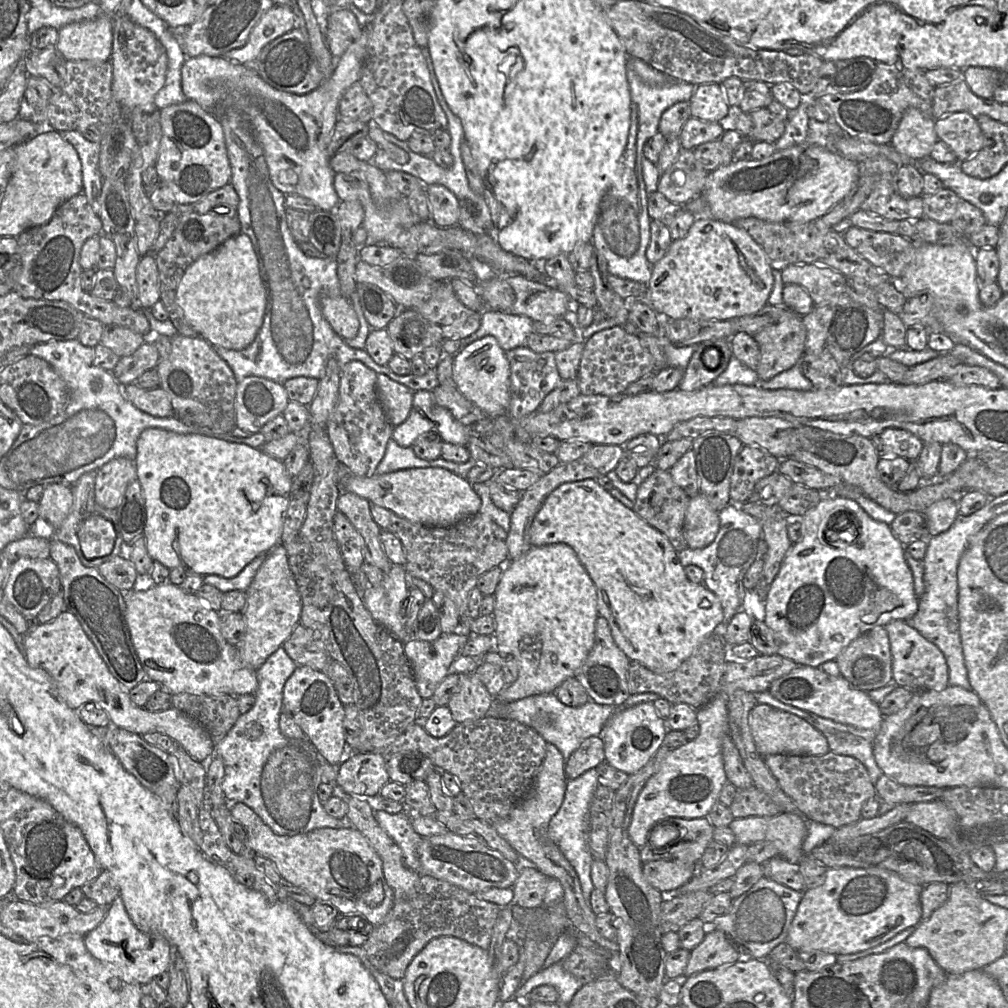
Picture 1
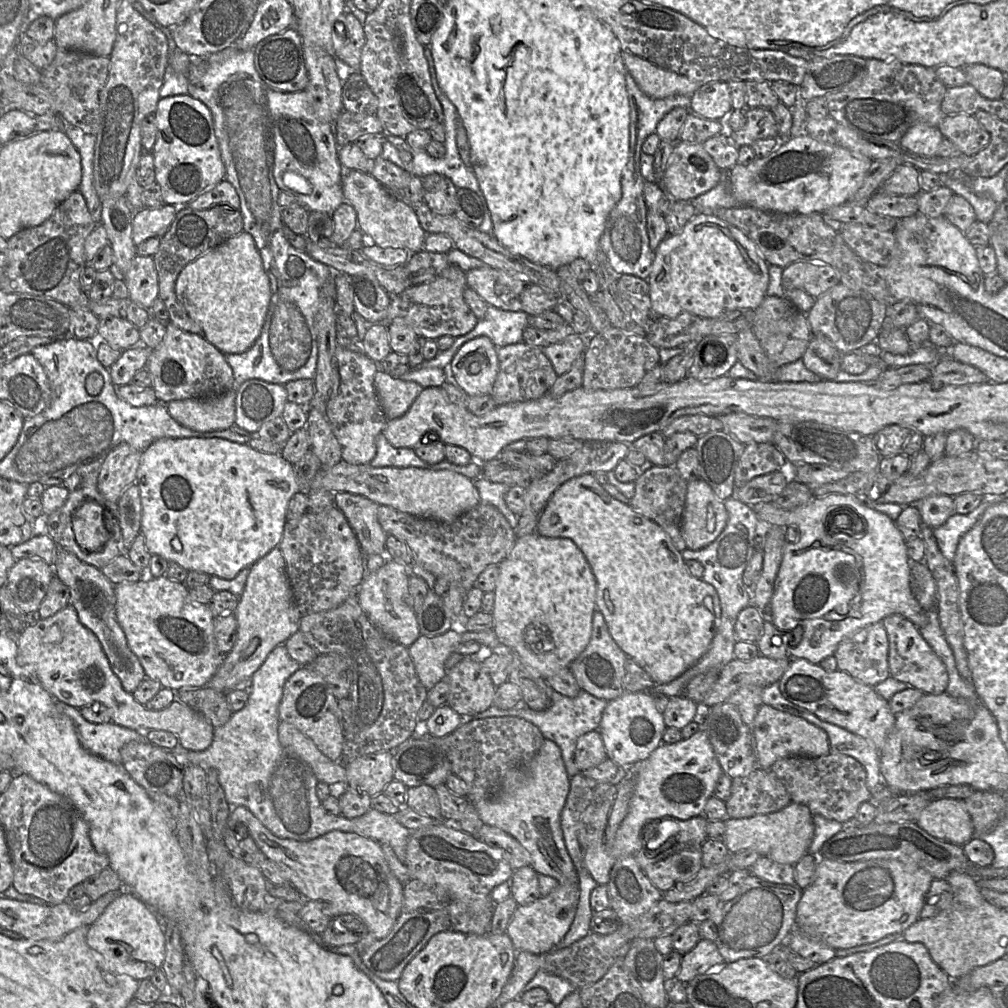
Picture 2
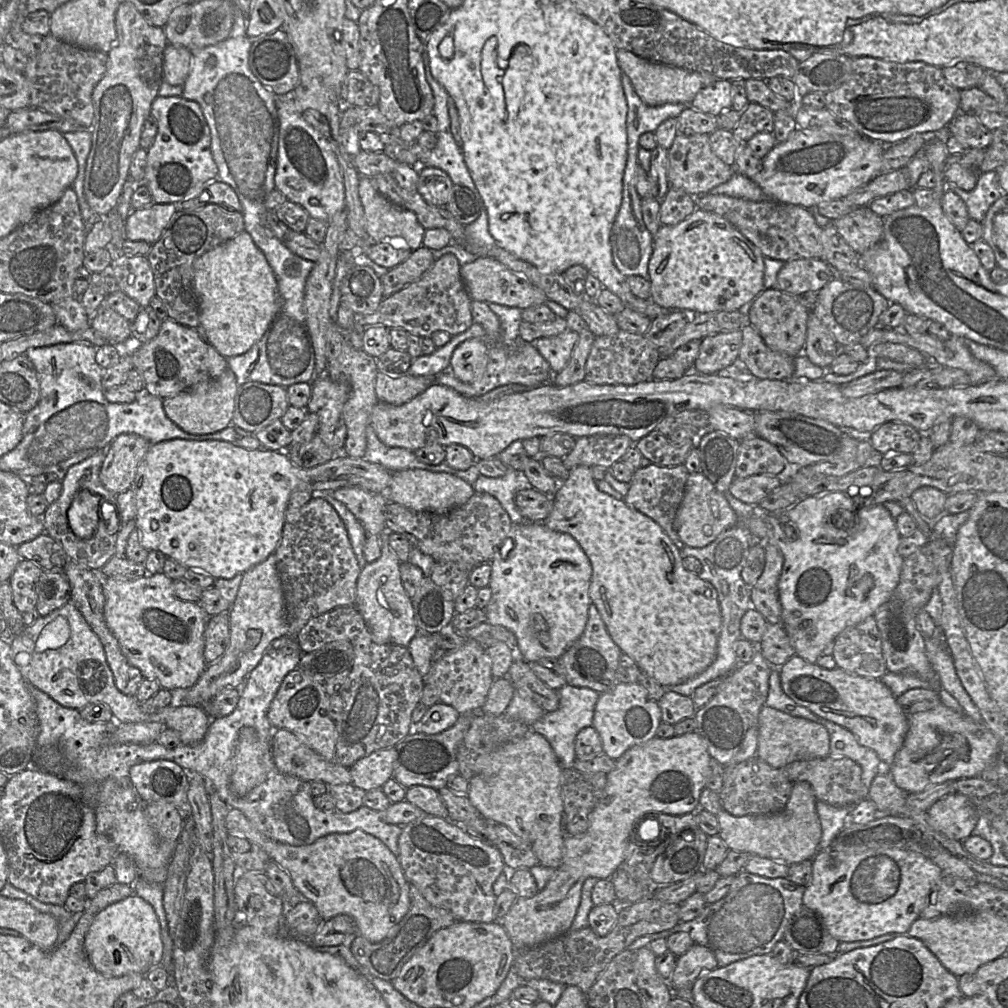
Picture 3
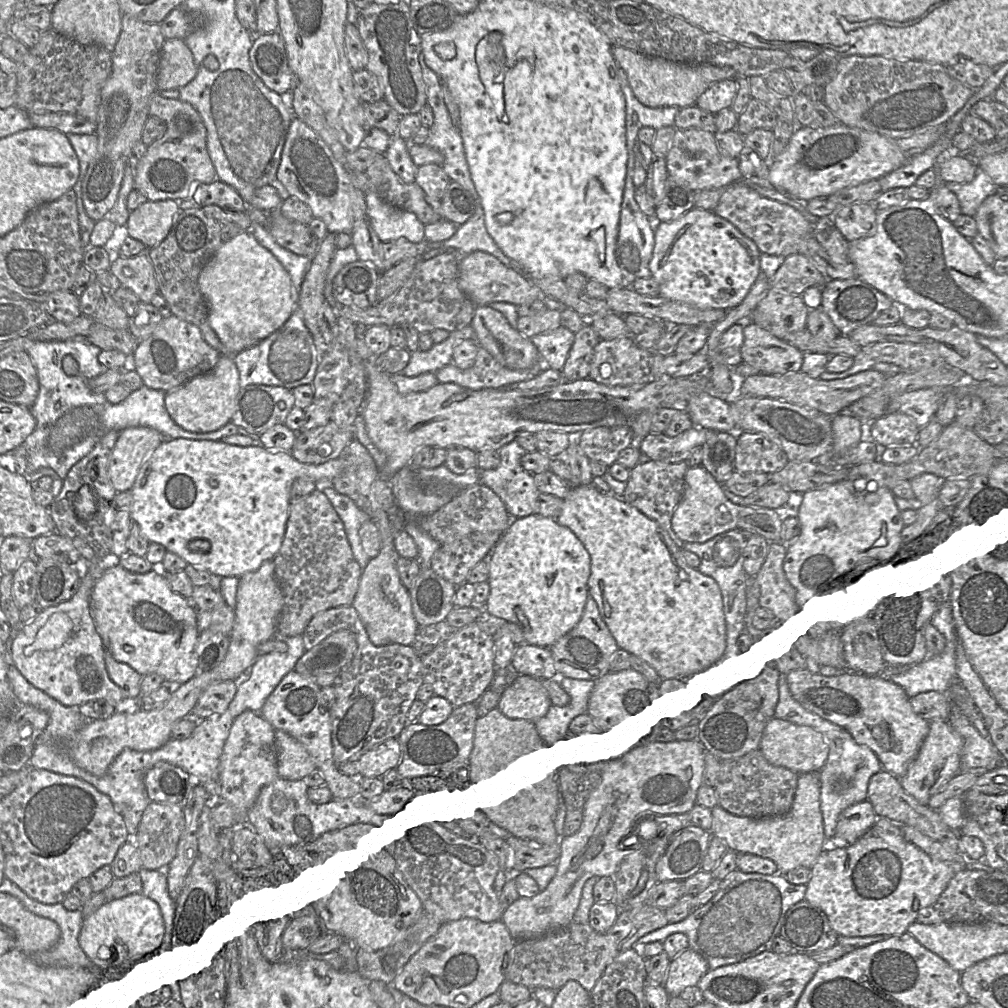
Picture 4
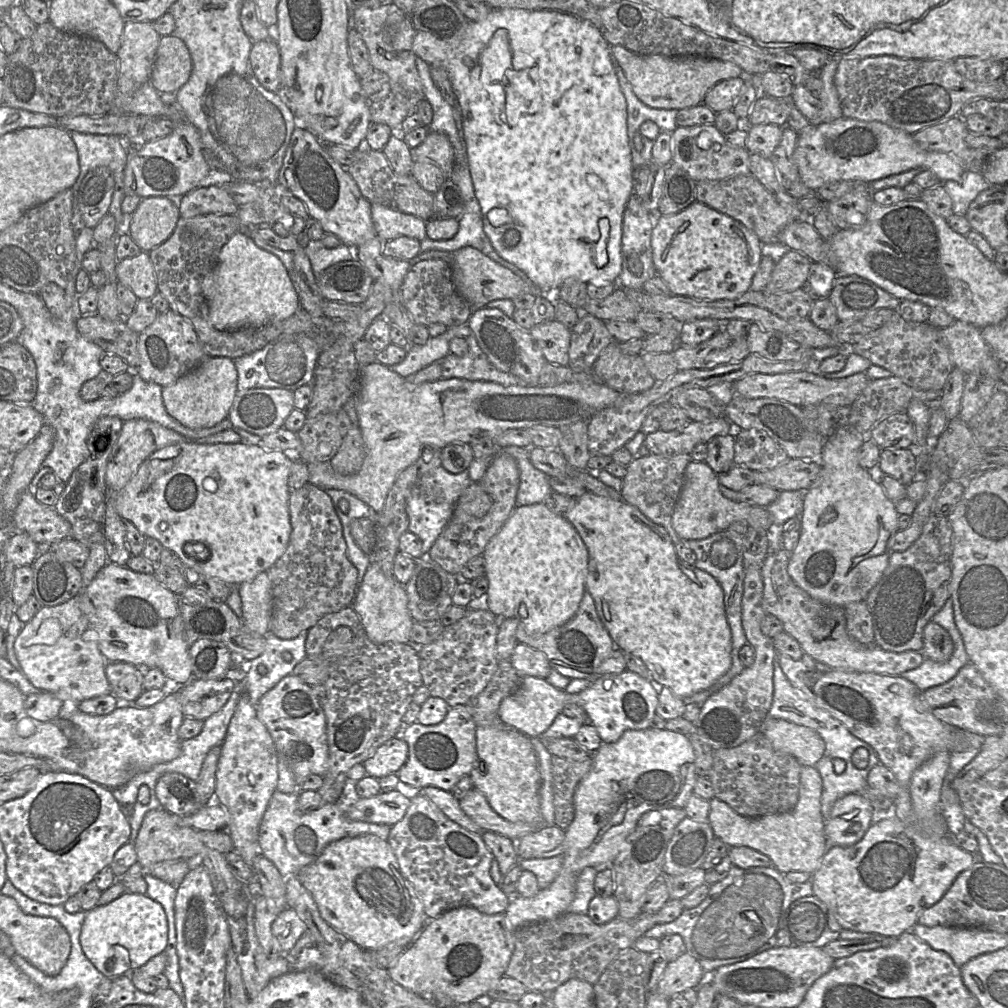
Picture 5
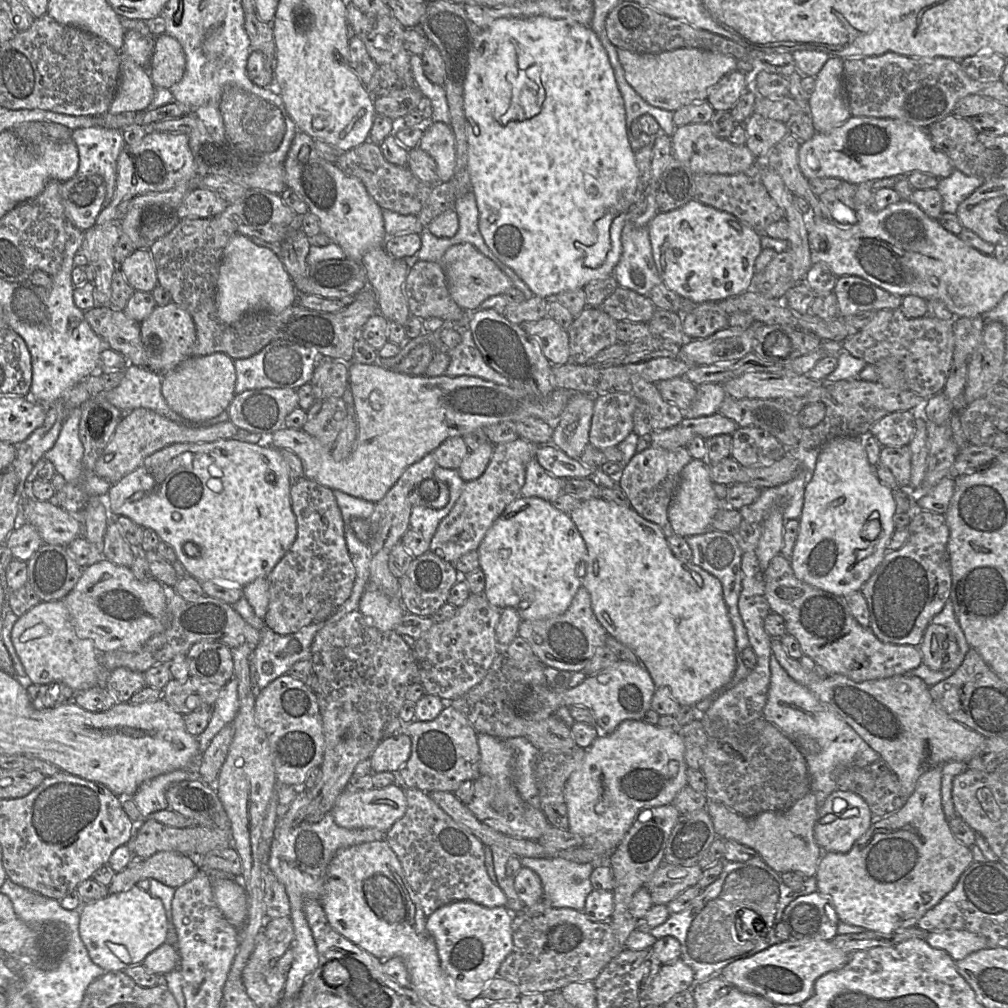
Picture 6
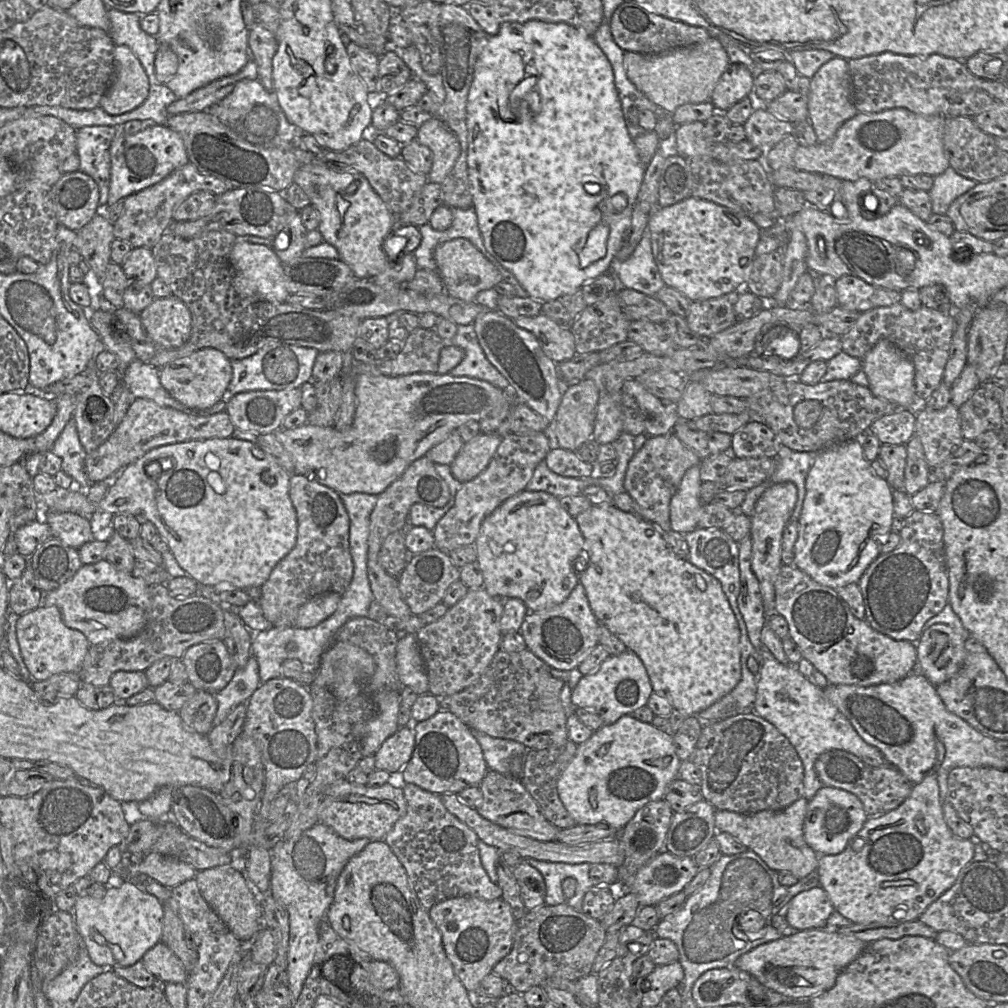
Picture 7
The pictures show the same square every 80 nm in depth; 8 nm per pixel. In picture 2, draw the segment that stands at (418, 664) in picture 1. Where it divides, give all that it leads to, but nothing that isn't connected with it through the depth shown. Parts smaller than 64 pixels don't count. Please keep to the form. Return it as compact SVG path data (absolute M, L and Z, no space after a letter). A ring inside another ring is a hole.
M453 621L452 630L434 637L420 635L408 647L416 673L422 685L427 689L433 688L446 675L445 662L455 647L462 643L462 632L467 631L464 623Z

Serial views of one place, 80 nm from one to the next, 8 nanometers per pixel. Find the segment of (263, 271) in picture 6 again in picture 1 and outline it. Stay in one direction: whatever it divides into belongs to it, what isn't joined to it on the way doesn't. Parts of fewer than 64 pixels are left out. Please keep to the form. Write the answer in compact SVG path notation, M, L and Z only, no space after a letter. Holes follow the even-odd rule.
M239 233L193 262L179 282L176 300L188 323L212 346L247 348L263 324L266 309L265 288L249 236Z

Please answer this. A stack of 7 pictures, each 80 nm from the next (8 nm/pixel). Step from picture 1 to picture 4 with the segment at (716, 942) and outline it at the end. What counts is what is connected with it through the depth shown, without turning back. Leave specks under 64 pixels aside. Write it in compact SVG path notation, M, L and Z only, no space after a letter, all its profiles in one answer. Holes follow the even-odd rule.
M687 948L671 960L663 986L671 997L679 996L685 988L697 987L709 970L707 960Z

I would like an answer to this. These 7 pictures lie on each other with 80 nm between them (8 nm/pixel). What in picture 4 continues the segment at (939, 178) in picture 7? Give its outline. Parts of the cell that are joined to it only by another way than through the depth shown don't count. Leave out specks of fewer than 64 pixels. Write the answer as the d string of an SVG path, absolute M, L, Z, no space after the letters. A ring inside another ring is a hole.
M978 170L975 178L970 183L946 184L948 189L957 196L961 213L972 217L976 214L982 202L999 189L992 179L985 172L980 170Z

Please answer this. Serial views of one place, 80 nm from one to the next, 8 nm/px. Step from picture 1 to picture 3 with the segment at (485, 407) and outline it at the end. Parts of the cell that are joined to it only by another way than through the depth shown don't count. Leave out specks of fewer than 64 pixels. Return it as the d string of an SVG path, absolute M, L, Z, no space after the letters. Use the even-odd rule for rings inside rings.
M479 338L462 342L453 352L450 366L455 376L464 383L471 383L480 378L488 364L489 344Z

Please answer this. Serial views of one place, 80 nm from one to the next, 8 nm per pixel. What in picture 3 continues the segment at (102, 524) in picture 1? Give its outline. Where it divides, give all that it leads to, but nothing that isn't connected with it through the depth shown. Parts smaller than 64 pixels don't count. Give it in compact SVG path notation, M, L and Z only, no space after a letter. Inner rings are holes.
M84 489L74 498L68 520L73 533L81 539L90 539L97 531L102 497Z

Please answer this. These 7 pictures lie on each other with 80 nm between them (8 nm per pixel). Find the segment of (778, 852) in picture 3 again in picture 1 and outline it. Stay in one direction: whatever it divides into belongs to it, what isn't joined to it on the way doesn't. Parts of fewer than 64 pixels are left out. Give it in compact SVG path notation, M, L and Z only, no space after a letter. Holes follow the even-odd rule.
M782 812L771 817L734 818L729 827L735 834L736 844L770 841L777 846L780 857L799 864L805 855L802 845L807 835L807 820L794 813Z

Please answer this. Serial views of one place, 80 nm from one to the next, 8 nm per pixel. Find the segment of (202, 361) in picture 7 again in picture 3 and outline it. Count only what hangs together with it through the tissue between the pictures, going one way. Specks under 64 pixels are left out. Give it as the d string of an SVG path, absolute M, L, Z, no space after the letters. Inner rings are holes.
M232 369L218 378L199 383L173 397L163 399L166 415L181 429L190 434L212 434L232 424L236 395L239 390L236 376Z

